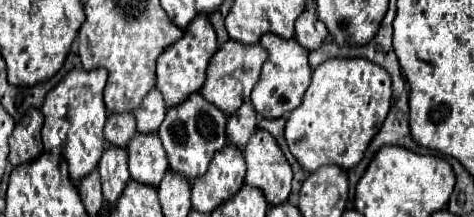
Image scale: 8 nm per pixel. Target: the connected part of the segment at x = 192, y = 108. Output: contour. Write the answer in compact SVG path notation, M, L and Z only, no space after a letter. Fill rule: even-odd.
M201 93L191 95L179 107L171 107L163 125L159 127L159 139L163 141L163 149L169 159L169 169L183 175L189 181L201 177L207 171L213 155L227 145L225 125L227 117Z

